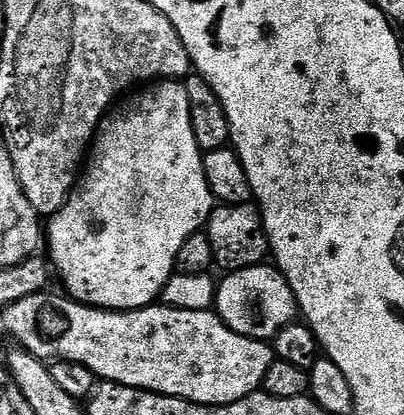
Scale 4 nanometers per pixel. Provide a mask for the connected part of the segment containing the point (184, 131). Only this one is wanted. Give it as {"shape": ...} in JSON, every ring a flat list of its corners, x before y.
{"shape":[[156,81,129,94,96,130,96,137,90,148,90,158,87,160,82,178,77,182,72,194,69,195,64,208,47,220,46,251,48,247,49,253,47,252,47,254,50,256,51,264,58,274,58,279,64,282,65,289,63,288,63,290,76,302,87,303,90,307,101,307,104,311,137,311,143,307,153,306,163,296,164,287,172,280,176,271,178,249,182,249,182,245,186,245,190,236,197,234,207,224,213,210,214,200,210,185,206,181,204,156,196,140,192,124,188,88,180,81]]}

